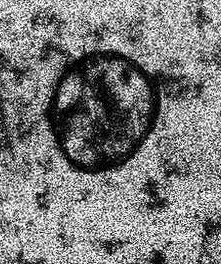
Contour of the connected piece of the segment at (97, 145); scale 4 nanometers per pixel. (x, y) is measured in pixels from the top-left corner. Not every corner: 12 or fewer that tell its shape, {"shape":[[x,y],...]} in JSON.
{"shape":[[112,56],[73,65],[56,90],[60,146],[112,166],[144,134],[148,86]]}

